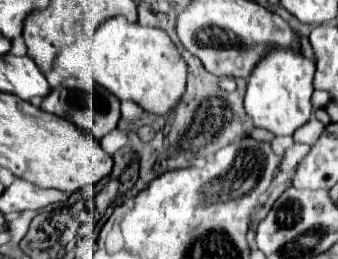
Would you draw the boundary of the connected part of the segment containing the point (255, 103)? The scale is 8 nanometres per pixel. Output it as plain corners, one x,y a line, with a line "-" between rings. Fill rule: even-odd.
271,46
265,56
255,64
247,82
245,94
245,112
253,118
257,128
269,130
275,136
291,136
299,126
303,126
313,112
311,94
313,94
313,76
315,62
305,58
299,50
287,46

